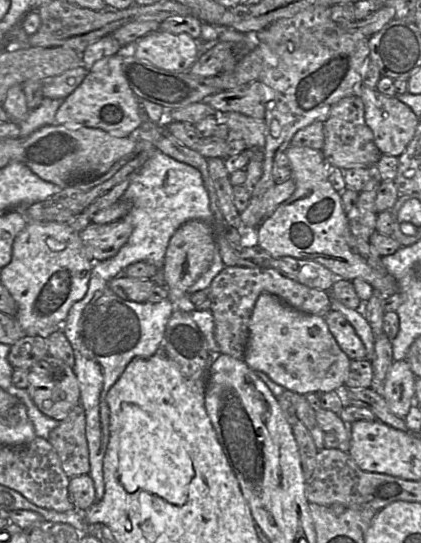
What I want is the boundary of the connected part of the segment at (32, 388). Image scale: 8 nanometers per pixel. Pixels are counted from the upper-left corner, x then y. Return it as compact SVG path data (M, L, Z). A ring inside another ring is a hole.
M47 355L28 370L28 392L46 416L64 420L80 403L80 387L73 369L63 360Z

